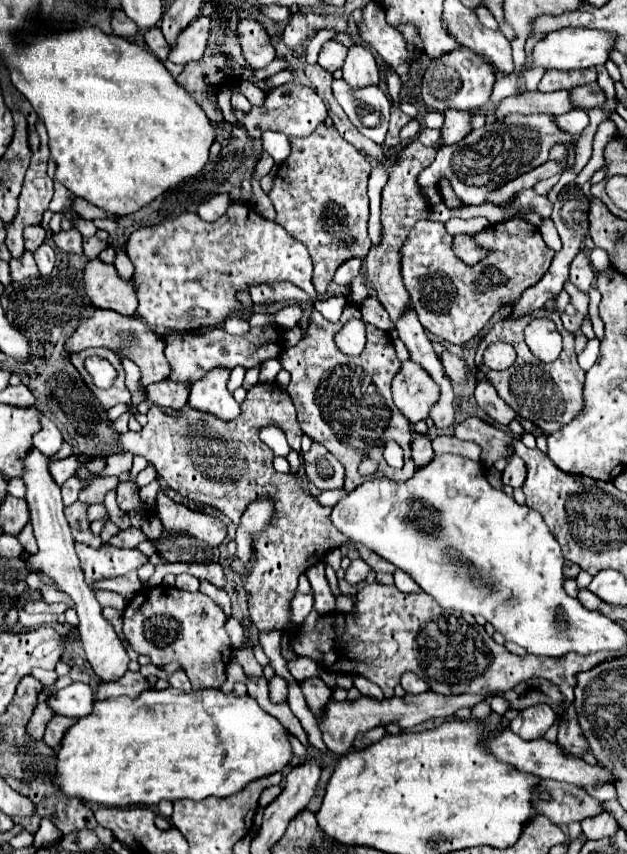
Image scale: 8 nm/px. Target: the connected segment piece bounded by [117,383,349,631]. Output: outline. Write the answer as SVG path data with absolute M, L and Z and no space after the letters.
M257 383L247 391L241 403L241 417L223 421L215 415L197 411L189 405L179 409L177 417L161 409L149 409L149 423L139 431L127 431L119 437L119 445L141 455L151 463L165 483L187 499L219 509L227 519L239 525L239 519L249 503L257 499L271 499L275 505L269 529L255 533L251 547L255 565L245 579L249 601L249 617L259 631L289 629L289 603L297 589L297 579L315 563L323 561L331 549L349 541L329 521L331 507L325 507L317 497L304 491L295 476L277 473L273 469L273 451L259 439L263 427L279 427L289 447L301 451L301 427L295 419L295 407L289 393L277 383Z

